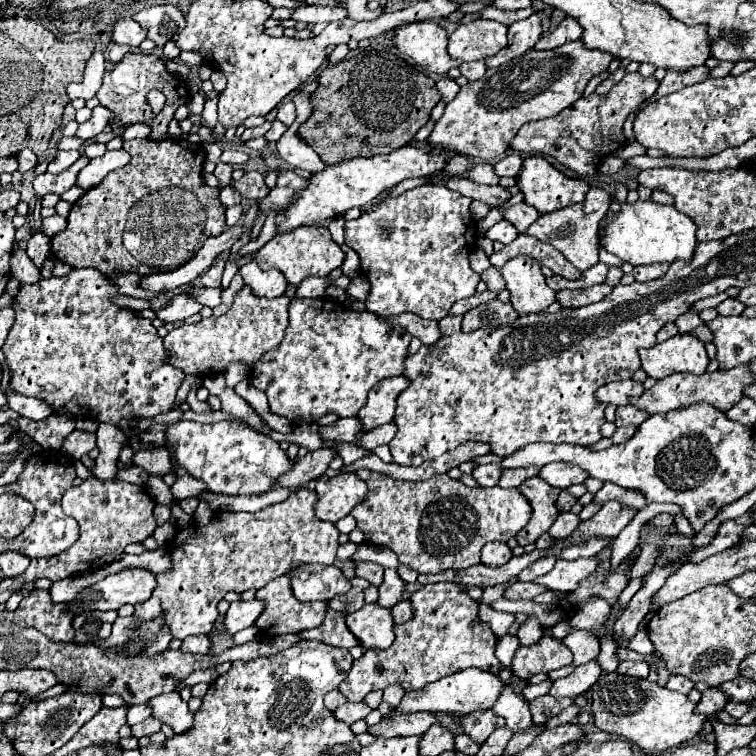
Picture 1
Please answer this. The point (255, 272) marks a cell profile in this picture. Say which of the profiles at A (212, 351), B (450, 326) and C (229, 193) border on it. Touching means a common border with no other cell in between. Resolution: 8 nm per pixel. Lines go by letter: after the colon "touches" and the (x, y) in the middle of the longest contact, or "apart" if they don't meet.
A: touches (261, 296)
B: apart
C: apart

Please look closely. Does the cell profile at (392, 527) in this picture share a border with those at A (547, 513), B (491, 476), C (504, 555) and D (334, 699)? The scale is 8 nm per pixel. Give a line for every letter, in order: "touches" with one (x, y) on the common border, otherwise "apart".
A: touches (530, 513)
B: touches (487, 487)
C: touches (489, 542)
D: apart

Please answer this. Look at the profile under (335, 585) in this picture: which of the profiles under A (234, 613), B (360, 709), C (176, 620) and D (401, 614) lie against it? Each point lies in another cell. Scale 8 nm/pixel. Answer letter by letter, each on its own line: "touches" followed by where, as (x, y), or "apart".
A: apart
B: apart
C: touches (309, 562)
D: apart

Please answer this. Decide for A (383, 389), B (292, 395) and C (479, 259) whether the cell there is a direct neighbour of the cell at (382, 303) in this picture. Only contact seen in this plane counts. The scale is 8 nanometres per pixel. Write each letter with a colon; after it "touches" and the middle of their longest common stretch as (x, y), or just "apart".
A: apart
B: touches (376, 315)
C: touches (470, 264)

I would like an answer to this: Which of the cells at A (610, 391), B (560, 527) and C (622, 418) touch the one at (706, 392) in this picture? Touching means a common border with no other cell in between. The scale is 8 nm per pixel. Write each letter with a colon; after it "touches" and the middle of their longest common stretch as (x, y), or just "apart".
A: touches (636, 397)
B: apart
C: touches (640, 408)

